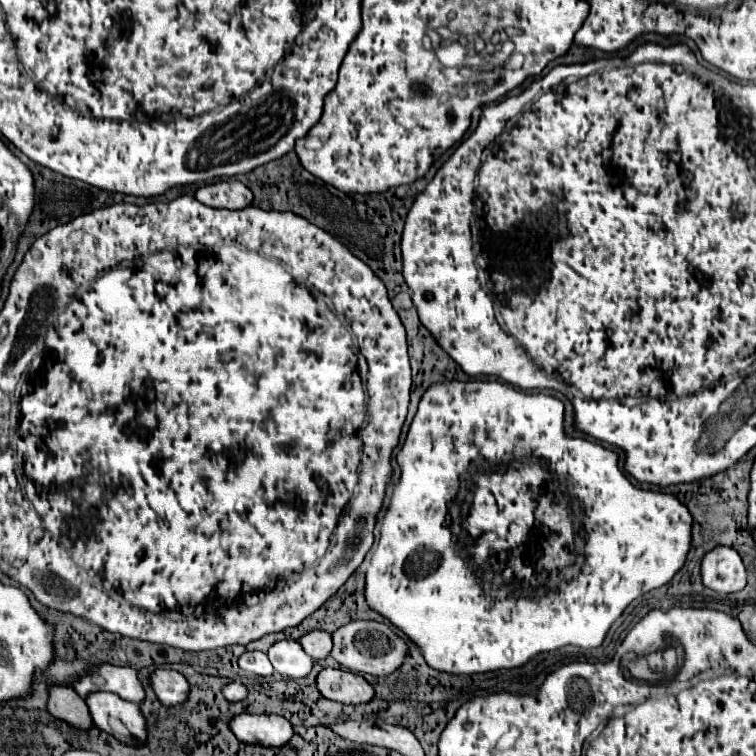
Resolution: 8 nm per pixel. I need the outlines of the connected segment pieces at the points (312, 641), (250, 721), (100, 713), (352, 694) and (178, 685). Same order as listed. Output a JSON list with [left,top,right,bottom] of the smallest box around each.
[[299,631,331,659],[229,713,293,747],[85,691,147,743],[317,667,375,705],[149,669,189,705]]

